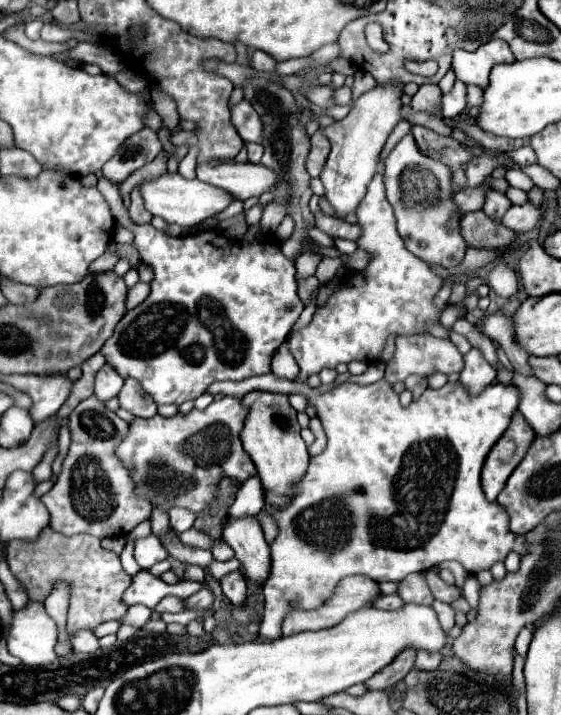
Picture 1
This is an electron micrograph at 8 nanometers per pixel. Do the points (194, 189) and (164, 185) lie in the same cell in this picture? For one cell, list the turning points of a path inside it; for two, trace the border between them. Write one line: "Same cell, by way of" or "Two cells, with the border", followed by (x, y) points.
Same cell, by way of (179, 186)

